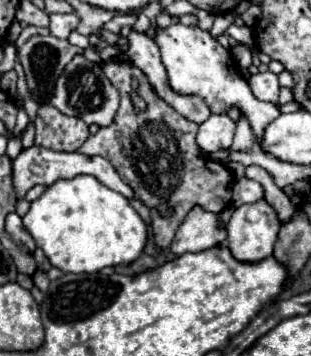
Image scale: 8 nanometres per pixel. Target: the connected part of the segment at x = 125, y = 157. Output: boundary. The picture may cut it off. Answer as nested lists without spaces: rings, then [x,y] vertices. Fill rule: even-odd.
[[[113,60],[105,64],[103,72],[117,88],[121,96],[121,104],[113,122],[105,128],[99,128],[97,134],[89,136],[89,140],[85,140],[79,152],[87,156],[97,154],[111,162],[111,166],[117,170],[121,180],[127,186],[131,186],[135,196],[149,208],[155,244],[159,248],[169,248],[177,232],[177,226],[185,218],[185,212],[193,208],[193,204],[205,204],[209,212],[223,212],[231,204],[233,174],[223,164],[219,164],[219,174],[207,168],[207,160],[201,156],[201,148],[195,142],[199,126],[183,118],[175,108],[171,108],[167,102],[155,96],[147,76],[137,66],[125,60]],[[133,78],[139,80],[137,92],[147,102],[147,110],[143,114],[133,112],[133,104],[131,104]],[[161,204],[171,206],[173,212],[169,216],[161,216],[157,210]]]

